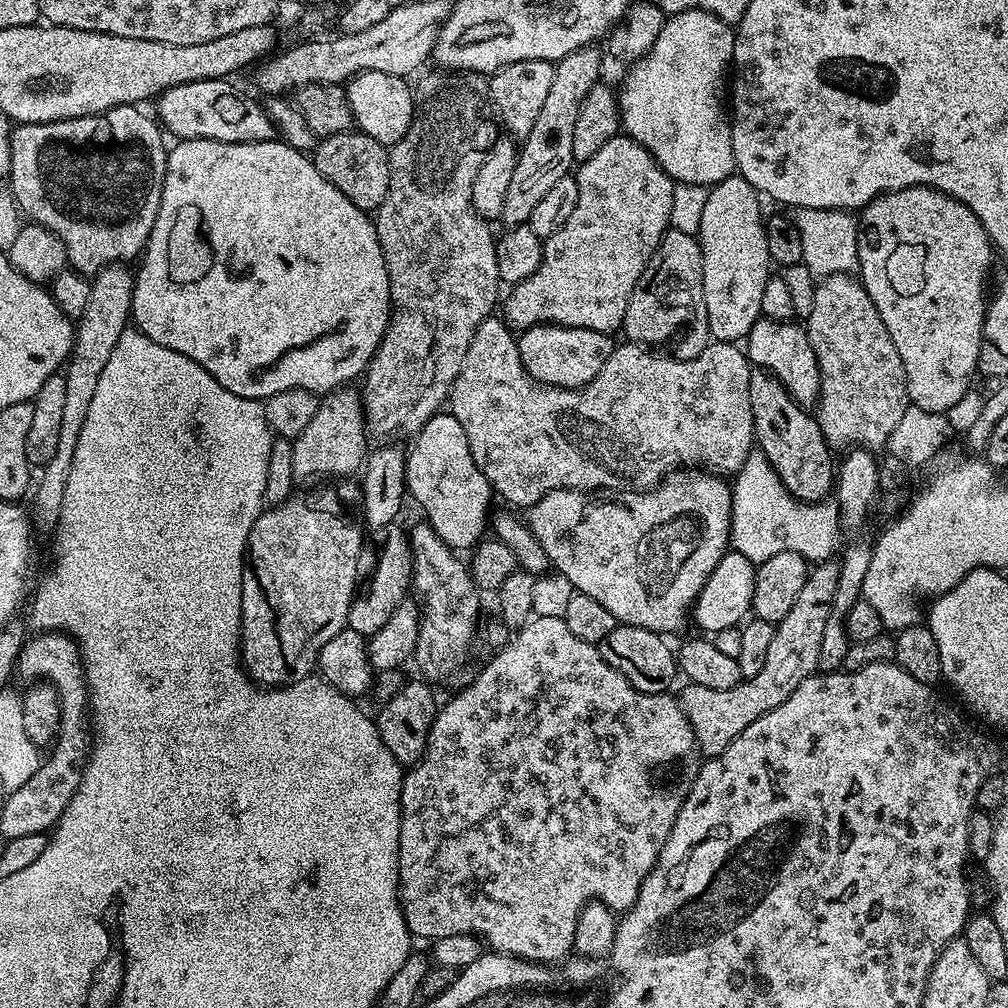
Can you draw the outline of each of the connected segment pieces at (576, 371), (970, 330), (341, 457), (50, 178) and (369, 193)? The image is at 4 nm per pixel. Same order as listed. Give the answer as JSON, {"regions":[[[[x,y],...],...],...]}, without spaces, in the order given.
{"regions":[[[[535,324],[519,333],[520,361],[537,384],[555,384],[558,388],[580,388],[596,377],[598,370],[606,366],[614,347],[613,337],[607,332],[595,332],[589,328],[562,328],[558,324]]],[[[903,188],[902,190],[898,190],[897,192],[886,192],[882,196],[876,196],[872,201],[868,203],[864,208],[859,209],[858,212],[858,262],[860,263],[860,267],[858,269],[858,279],[861,284],[864,285],[864,289],[866,290],[866,294],[870,294],[870,302],[874,302],[874,306],[878,310],[878,314],[882,318],[882,322],[886,326],[886,330],[890,330],[890,338],[894,338],[894,346],[898,346],[898,355],[902,357],[902,366],[906,370],[906,390],[908,391],[908,399],[910,401],[911,407],[913,409],[921,408],[922,410],[926,410],[927,412],[943,412],[945,414],[948,413],[950,408],[954,406],[956,402],[964,394],[966,394],[970,390],[970,384],[968,384],[968,379],[971,378],[972,375],[977,375],[977,364],[979,363],[979,350],[981,343],[983,341],[983,322],[984,322],[984,313],[986,307],[986,295],[984,296],[984,279],[989,279],[990,270],[988,274],[988,263],[991,262],[993,256],[994,260],[994,249],[992,246],[992,241],[988,239],[988,235],[986,234],[986,230],[982,226],[982,222],[978,222],[978,218],[976,215],[971,212],[968,207],[962,202],[958,202],[954,199],[953,196],[948,196],[945,192],[939,192],[936,188]]],[[[345,386],[329,392],[320,400],[318,410],[314,410],[314,416],[310,418],[310,422],[306,425],[306,430],[302,430],[302,434],[298,434],[296,439],[292,441],[292,449],[294,450],[294,478],[297,482],[303,480],[312,480],[308,482],[316,482],[319,476],[340,476],[336,478],[348,478],[352,471],[359,469],[365,463],[366,457],[370,451],[369,433],[366,431],[364,422],[364,406],[362,396],[359,391],[355,392],[355,387]]],[[[123,104],[93,116],[45,124],[16,124],[12,129],[12,199],[31,223],[40,224],[62,238],[69,265],[75,271],[95,274],[112,265],[135,261],[148,246],[150,230],[160,209],[168,153],[160,137],[161,125],[140,110],[135,104]]],[[[353,130],[323,137],[316,145],[314,163],[317,170],[325,176],[354,206],[364,212],[371,213],[379,208],[386,198],[386,190],[390,186],[390,166],[388,165],[389,149],[370,138],[365,132]]]]}

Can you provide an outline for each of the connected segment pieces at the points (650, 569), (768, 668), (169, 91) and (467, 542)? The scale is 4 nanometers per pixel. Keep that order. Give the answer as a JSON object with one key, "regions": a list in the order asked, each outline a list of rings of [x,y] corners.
{"regions":[[[[677,470],[668,473],[655,488],[615,494],[559,488],[527,509],[526,523],[549,556],[551,567],[568,579],[575,591],[595,598],[621,624],[669,634],[689,619],[702,586],[729,551],[732,489],[727,479],[707,470]]],[[[829,558],[817,563],[809,571],[808,580],[794,598],[794,606],[775,625],[770,638],[770,650],[766,650],[766,662],[758,674],[741,679],[730,690],[710,690],[710,686],[698,686],[685,683],[685,688],[678,692],[680,709],[686,718],[692,721],[692,733],[696,746],[705,757],[718,756],[762,714],[774,710],[774,706],[782,706],[794,690],[806,677],[817,671],[818,650],[822,647],[822,630],[832,615],[834,594],[838,590],[839,563]]],[[[227,79],[203,80],[167,88],[155,101],[156,108],[160,111],[159,123],[167,131],[169,128],[176,135],[177,141],[206,138],[218,142],[249,144],[277,139],[276,127],[263,103],[239,92],[234,85],[228,83],[232,82]]],[[[451,414],[445,415],[444,432],[428,432],[423,433],[424,436],[424,452],[411,453],[410,456],[410,476],[416,480],[420,480],[416,485],[411,485],[410,496],[417,500],[424,507],[426,515],[426,523],[434,530],[434,534],[438,534],[438,538],[442,538],[442,542],[446,542],[449,548],[453,550],[471,549],[480,543],[486,532],[486,525],[490,520],[490,509],[492,500],[494,501],[494,493],[490,482],[482,470],[478,470],[478,462],[474,462],[474,458],[470,454],[470,446],[466,442],[466,433],[462,431],[462,425],[459,424],[458,418],[454,418]]]]}

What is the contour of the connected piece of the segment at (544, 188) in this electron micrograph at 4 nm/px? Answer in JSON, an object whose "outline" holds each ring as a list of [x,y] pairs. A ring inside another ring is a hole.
{"outline":[[[599,47],[579,48],[566,58],[555,61],[554,82],[550,82],[550,91],[546,93],[546,103],[530,134],[519,145],[516,165],[510,174],[510,186],[506,190],[506,202],[502,202],[500,220],[505,225],[527,224],[534,206],[558,182],[558,178],[569,175],[574,168],[574,125],[578,122],[578,110],[586,94],[601,79]]]}

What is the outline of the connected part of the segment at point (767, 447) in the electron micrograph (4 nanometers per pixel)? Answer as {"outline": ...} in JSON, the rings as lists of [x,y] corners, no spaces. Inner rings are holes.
{"outline":[[[753,367],[750,374],[750,410],[755,447],[774,466],[782,486],[790,490],[795,500],[823,501],[834,488],[834,452],[828,447],[815,415],[807,416],[786,386],[758,367]]]}

